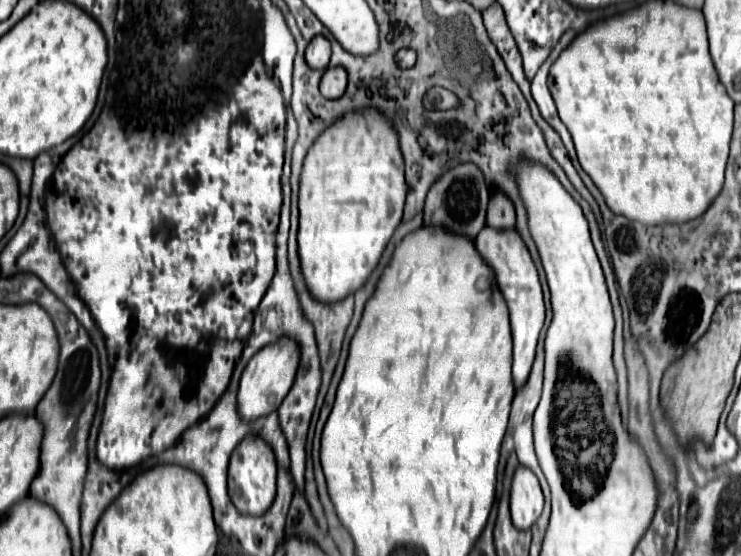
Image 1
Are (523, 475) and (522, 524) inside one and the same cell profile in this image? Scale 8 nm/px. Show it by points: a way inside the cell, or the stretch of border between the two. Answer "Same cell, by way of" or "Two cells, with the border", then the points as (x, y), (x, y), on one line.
Same cell, by way of (532, 500), (525, 524)

